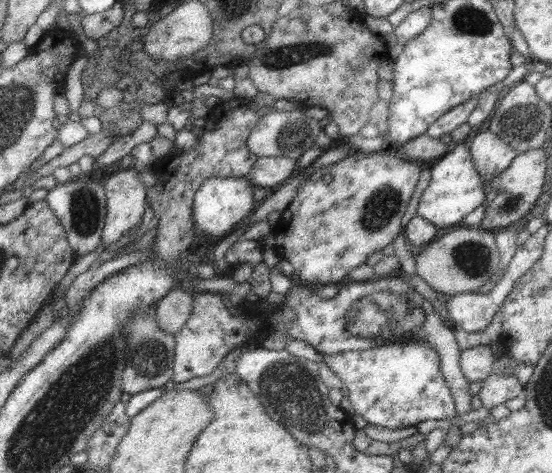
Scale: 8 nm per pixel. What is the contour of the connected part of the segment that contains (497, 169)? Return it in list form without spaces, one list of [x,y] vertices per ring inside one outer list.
[[[484,127],[468,138],[467,145],[475,170],[487,182],[503,172],[516,155],[505,140]]]

